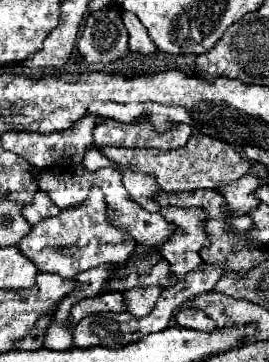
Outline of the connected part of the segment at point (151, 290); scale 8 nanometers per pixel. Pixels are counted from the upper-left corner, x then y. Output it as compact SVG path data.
M149 286L149 288L131 288L123 292L125 302L127 302L127 312L131 312L135 318L143 318L151 312L157 296L161 294L159 286Z

